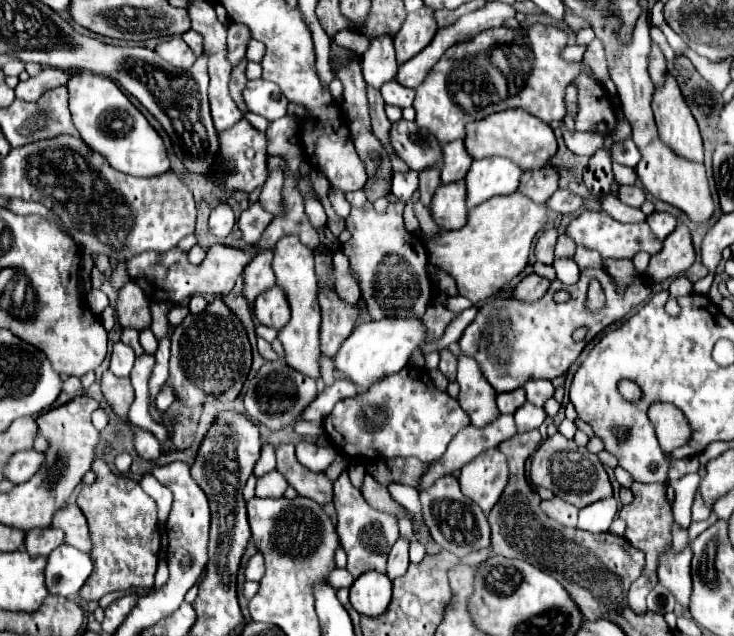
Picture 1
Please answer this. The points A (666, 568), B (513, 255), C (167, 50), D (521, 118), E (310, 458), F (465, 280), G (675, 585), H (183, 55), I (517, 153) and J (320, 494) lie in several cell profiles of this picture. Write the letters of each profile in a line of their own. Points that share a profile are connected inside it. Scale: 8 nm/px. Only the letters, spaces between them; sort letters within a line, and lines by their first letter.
A G
B F
C H
D I
E
J

